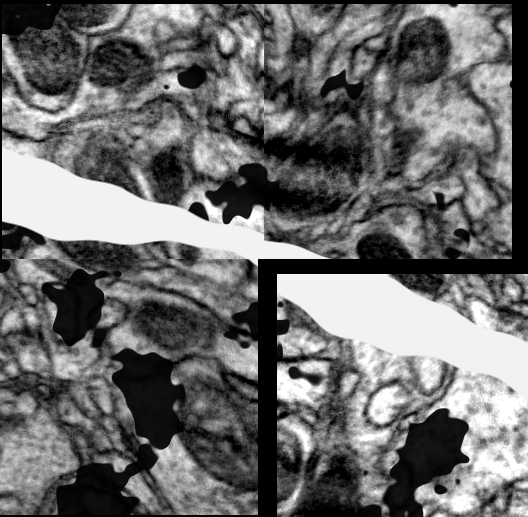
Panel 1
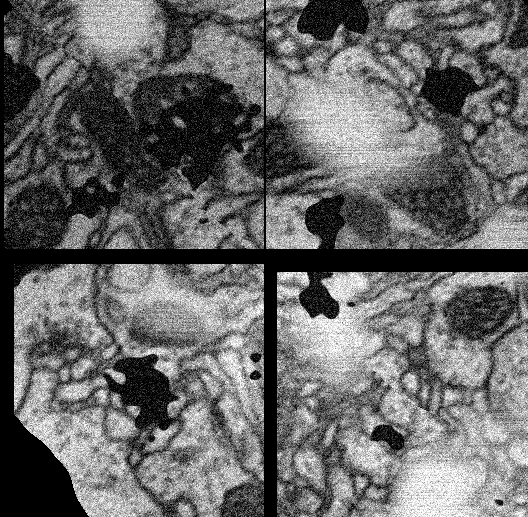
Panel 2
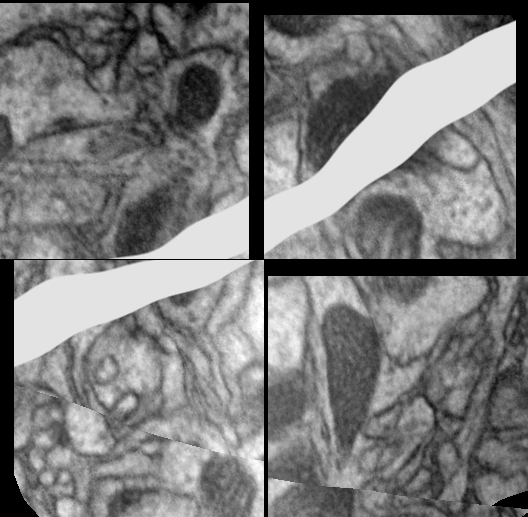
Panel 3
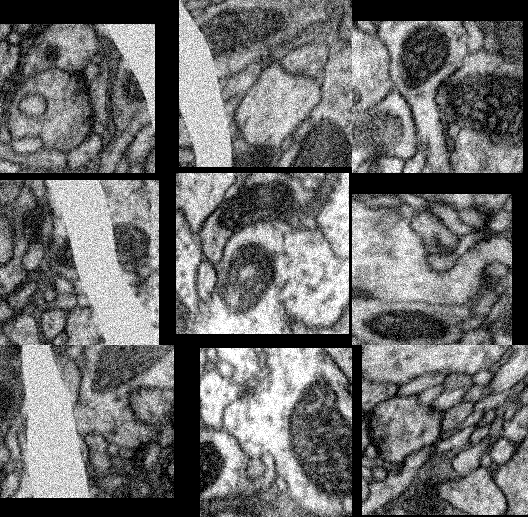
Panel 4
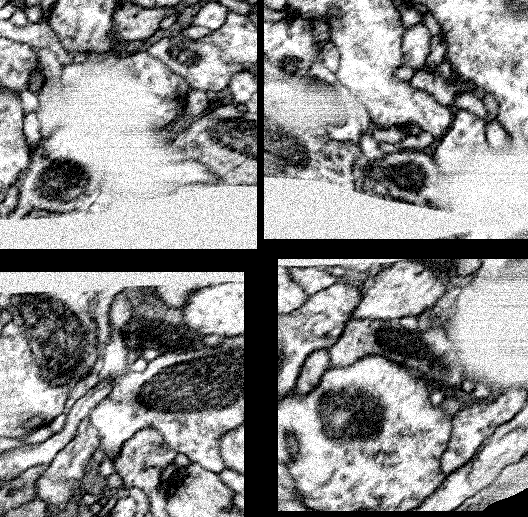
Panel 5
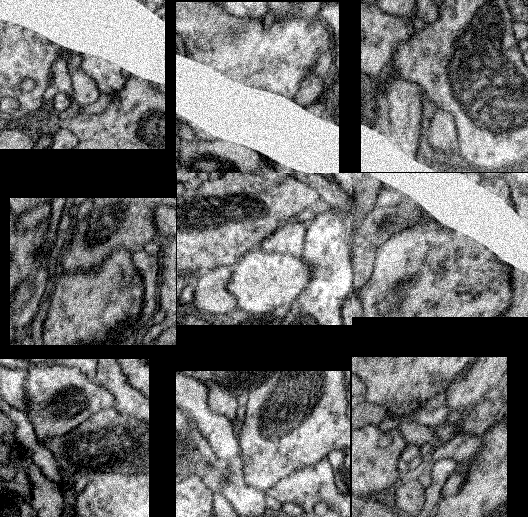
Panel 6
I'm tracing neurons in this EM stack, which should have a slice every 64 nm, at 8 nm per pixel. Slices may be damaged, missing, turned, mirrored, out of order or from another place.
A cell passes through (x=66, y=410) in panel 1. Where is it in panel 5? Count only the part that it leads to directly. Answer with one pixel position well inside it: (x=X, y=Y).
(x=200, y=500)

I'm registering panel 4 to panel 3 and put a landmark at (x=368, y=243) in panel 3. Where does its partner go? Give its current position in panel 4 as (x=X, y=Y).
(x=232, y=269)

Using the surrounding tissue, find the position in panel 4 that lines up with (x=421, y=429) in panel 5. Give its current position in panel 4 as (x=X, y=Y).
(x=297, y=246)

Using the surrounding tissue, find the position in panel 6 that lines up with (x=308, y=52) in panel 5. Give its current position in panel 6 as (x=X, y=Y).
(x=153, y=111)

